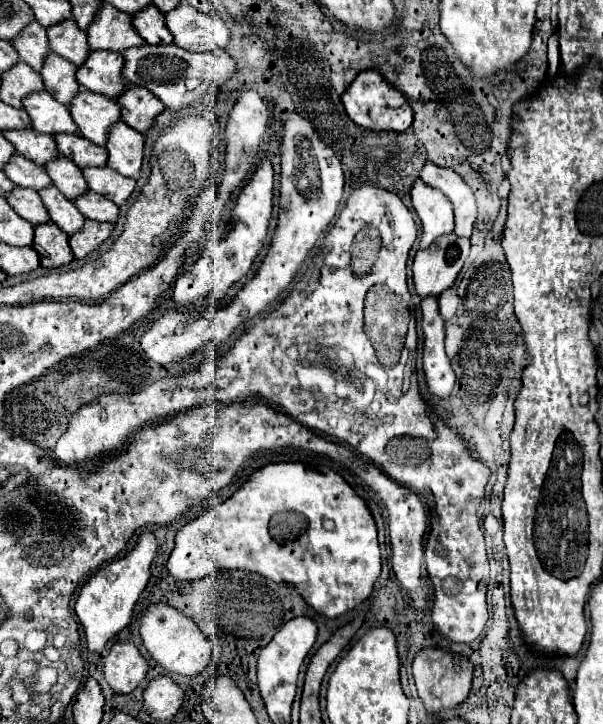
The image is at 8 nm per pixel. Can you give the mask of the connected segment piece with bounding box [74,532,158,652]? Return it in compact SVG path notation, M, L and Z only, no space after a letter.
M142 532L136 548L130 554L102 566L82 586L74 612L84 628L86 644L88 644L90 652L102 652L106 648L108 640L116 638L116 634L122 632L130 624L134 606L150 580L150 564L156 556L156 548L158 548L158 544L156 544L156 538L152 536L152 532Z

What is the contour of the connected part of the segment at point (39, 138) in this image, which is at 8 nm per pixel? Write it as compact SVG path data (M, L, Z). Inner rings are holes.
M8 130L8 132L2 132L2 134L18 150L18 154L32 160L38 166L46 166L46 162L60 156L52 136L38 134L36 130L20 130L20 132Z

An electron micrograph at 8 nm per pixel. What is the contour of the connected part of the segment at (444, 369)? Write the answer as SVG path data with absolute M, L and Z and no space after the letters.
M422 300L422 332L424 332L424 374L432 396L448 398L454 390L454 370L444 352L444 320L438 312L438 300Z

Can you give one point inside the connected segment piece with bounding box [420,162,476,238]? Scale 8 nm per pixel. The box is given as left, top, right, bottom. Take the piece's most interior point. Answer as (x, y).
(447, 181)

